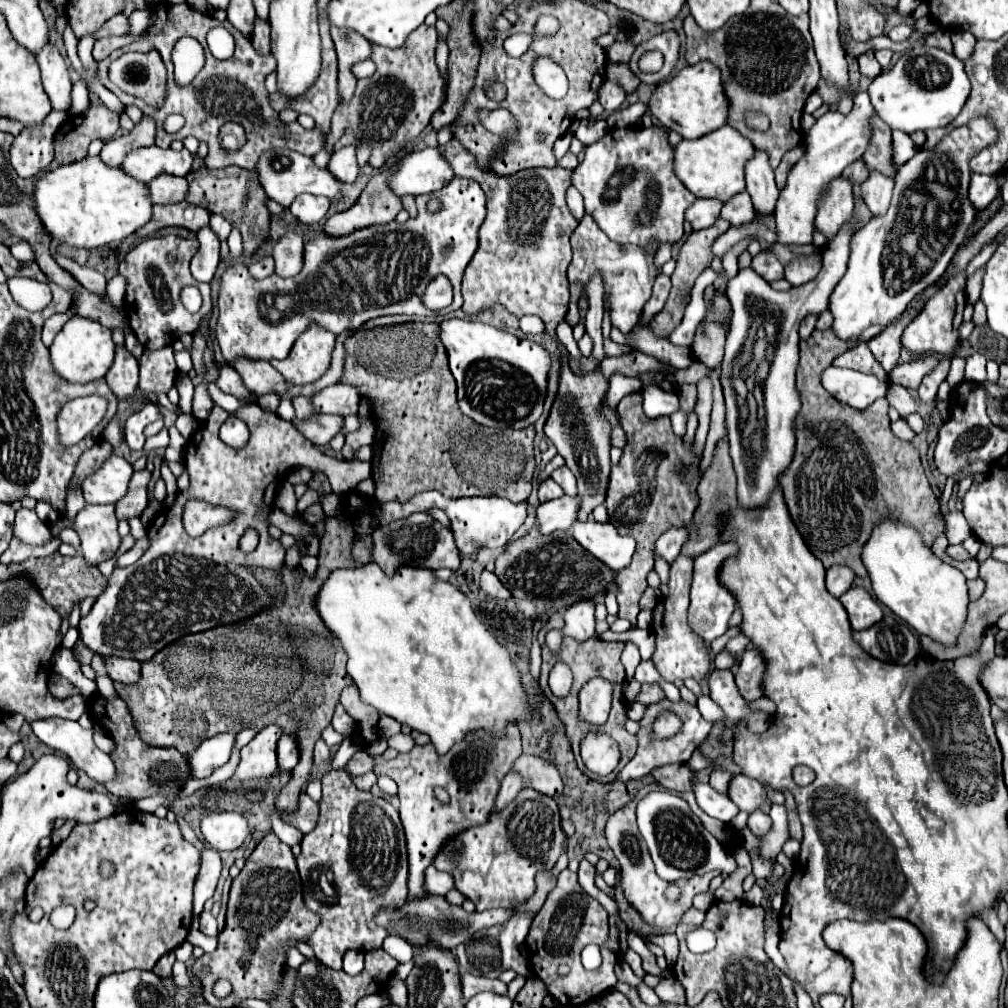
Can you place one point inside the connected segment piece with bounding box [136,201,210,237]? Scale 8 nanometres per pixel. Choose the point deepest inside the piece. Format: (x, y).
(183, 214)

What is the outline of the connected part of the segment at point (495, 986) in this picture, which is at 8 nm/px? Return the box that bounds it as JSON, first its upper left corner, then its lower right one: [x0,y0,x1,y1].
[460,973,506,1001]

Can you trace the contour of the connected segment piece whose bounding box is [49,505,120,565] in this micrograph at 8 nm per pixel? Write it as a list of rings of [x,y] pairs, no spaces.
[[[86,505],[76,515],[76,521],[70,523],[61,518],[49,526],[54,537],[65,528],[76,529],[82,541],[82,555],[90,565],[110,559],[120,545],[114,505]]]

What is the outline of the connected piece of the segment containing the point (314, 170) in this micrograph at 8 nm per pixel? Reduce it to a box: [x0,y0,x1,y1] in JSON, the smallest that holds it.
[256,149,340,207]

